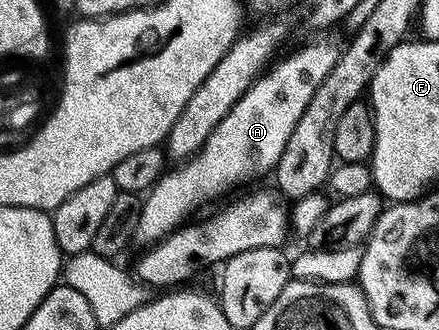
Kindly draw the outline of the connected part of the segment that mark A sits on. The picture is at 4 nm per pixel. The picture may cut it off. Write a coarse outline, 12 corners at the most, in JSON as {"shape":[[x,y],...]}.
{"shape":[[340,50],[257,76],[202,149],[142,198],[150,247],[198,205],[270,174]]}

